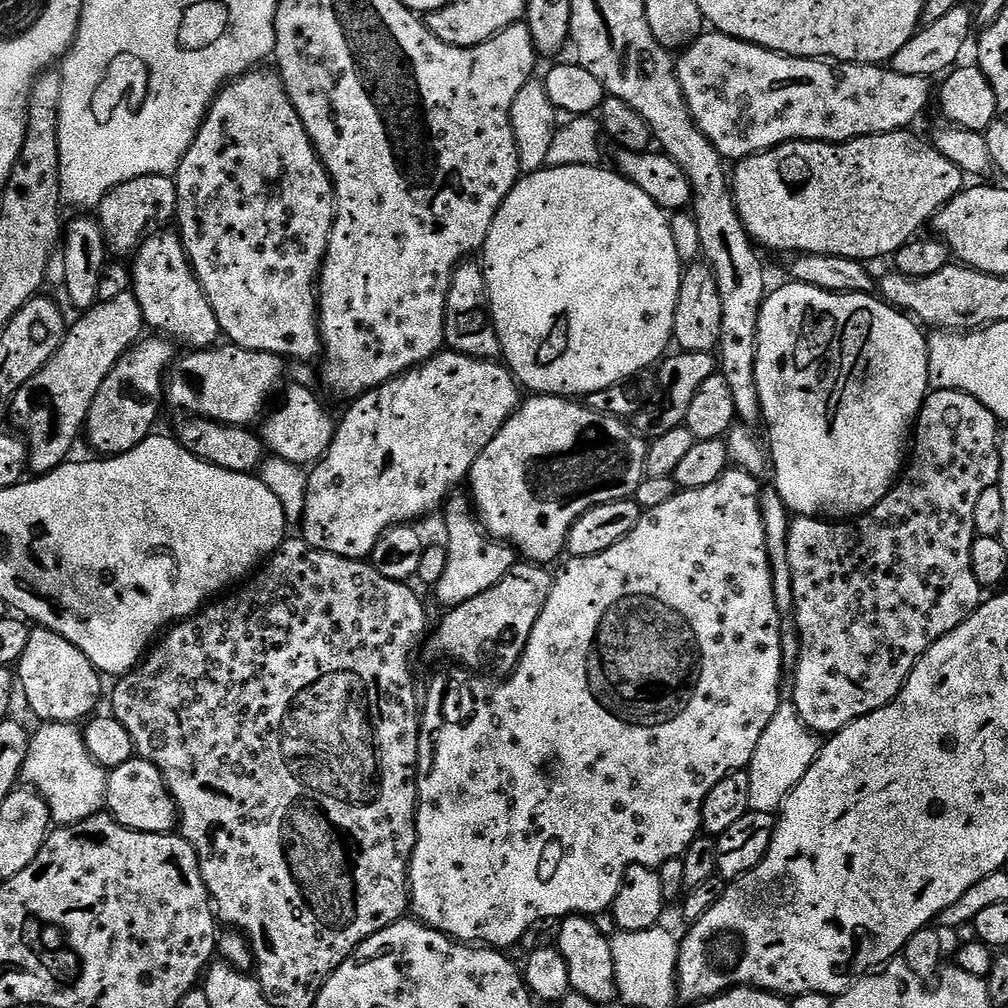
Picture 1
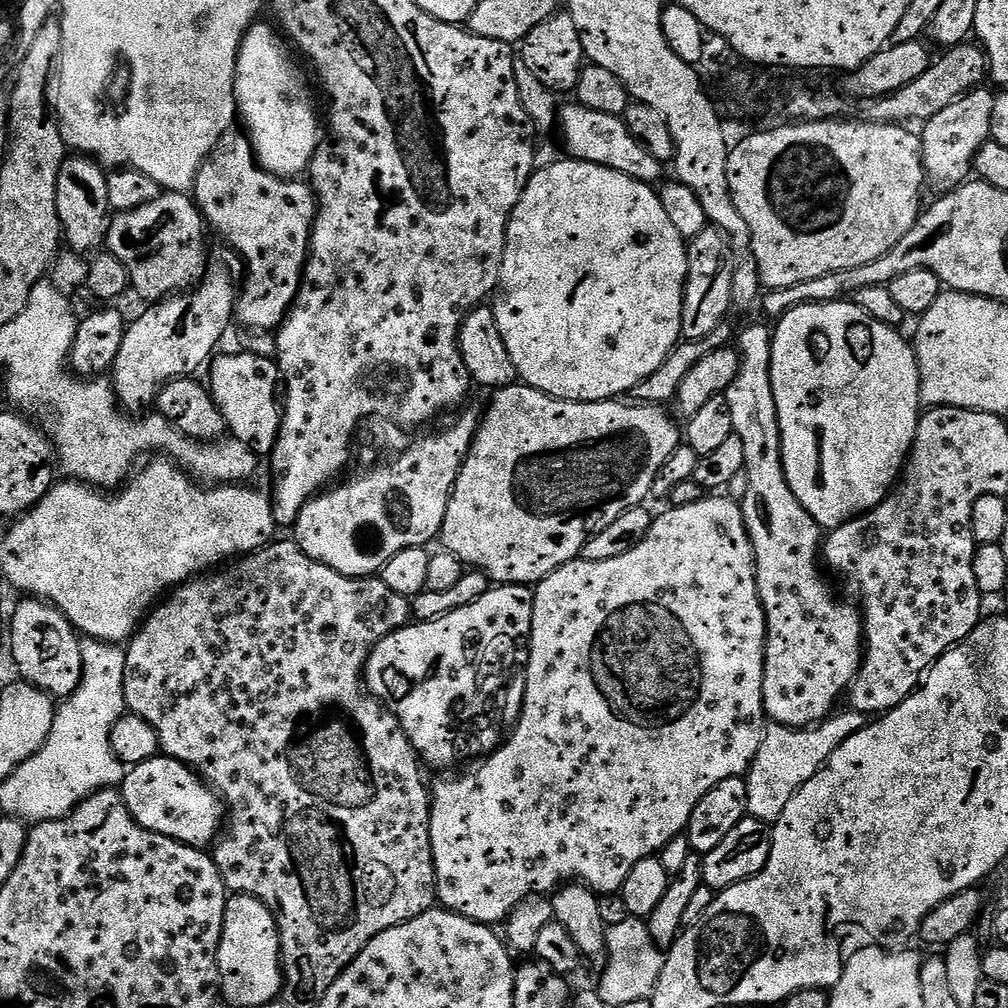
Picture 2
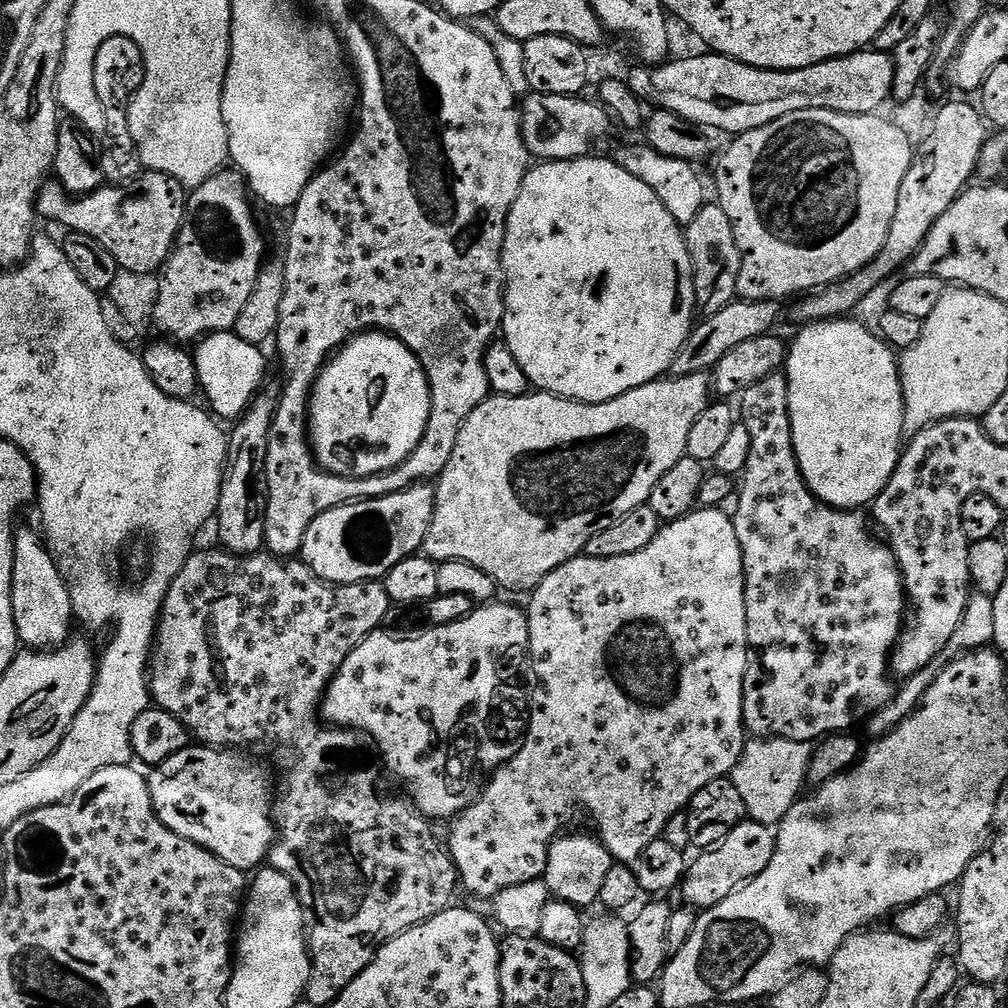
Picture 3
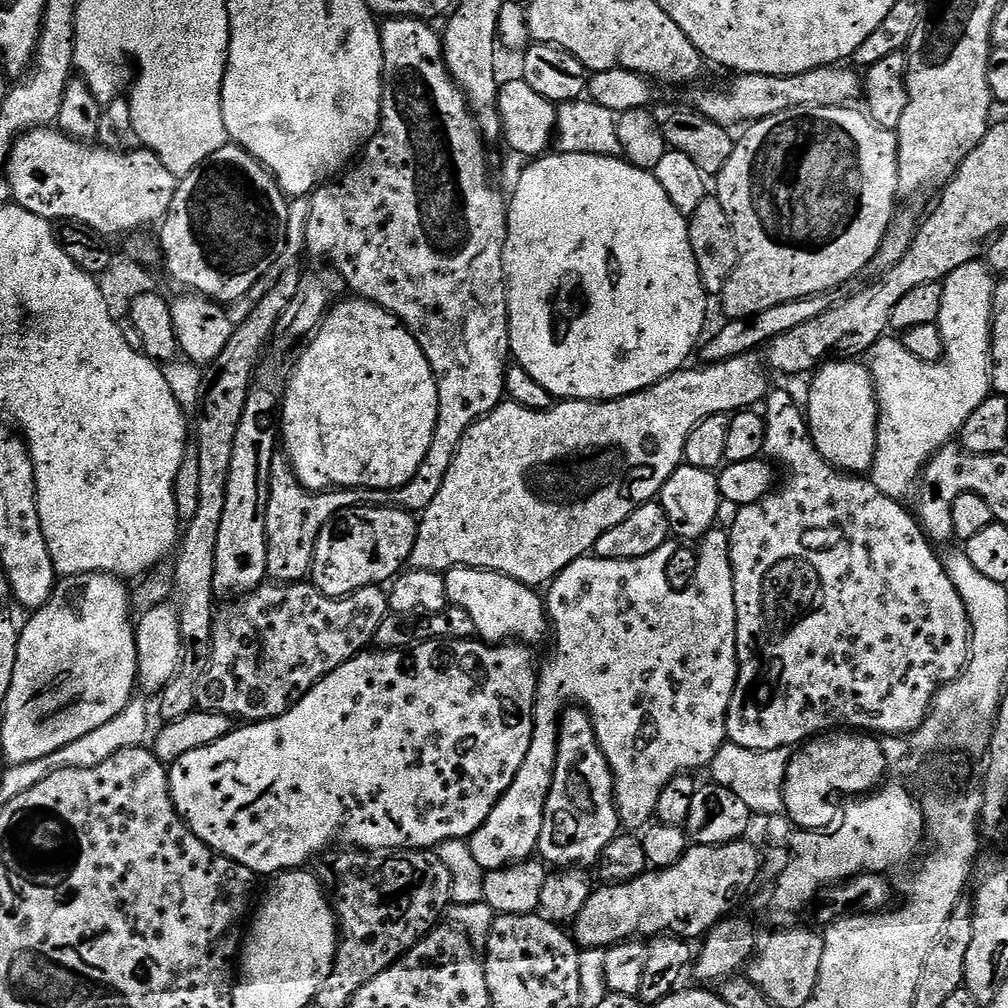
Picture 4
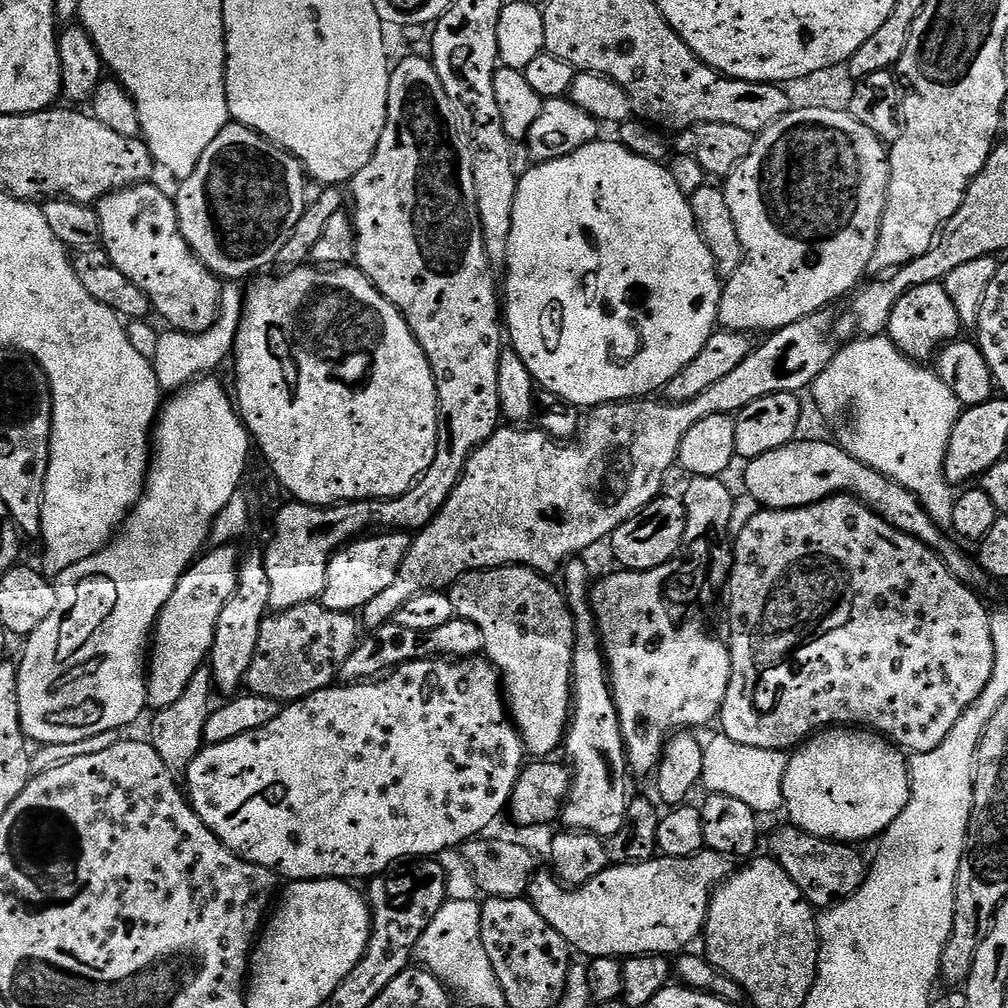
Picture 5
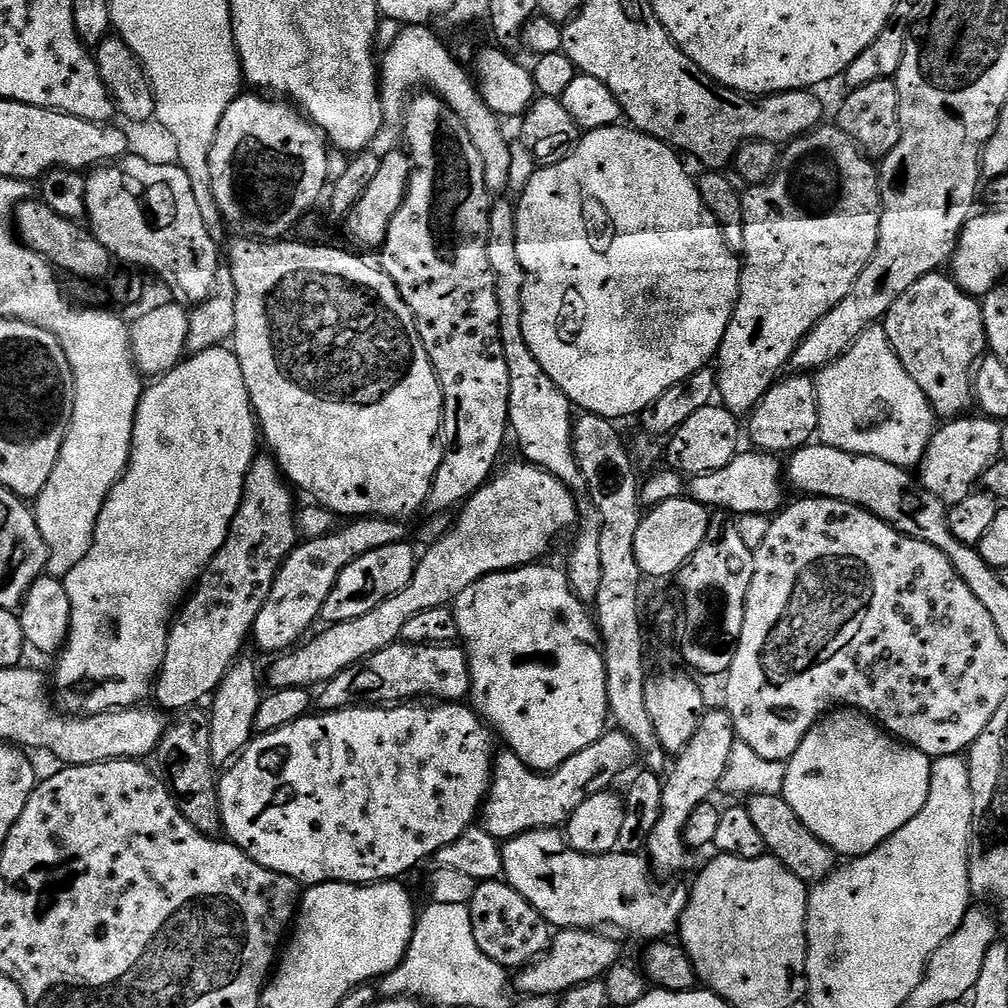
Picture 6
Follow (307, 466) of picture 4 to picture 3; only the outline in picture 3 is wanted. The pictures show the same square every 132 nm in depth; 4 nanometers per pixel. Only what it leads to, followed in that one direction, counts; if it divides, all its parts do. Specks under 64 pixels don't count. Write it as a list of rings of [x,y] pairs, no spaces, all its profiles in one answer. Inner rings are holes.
[[[373,330],[362,332],[359,336],[353,336],[343,348],[339,349],[324,365],[320,371],[320,376],[312,385],[312,399],[308,402],[308,439],[312,445],[312,454],[316,457],[316,463],[326,472],[332,472],[336,476],[346,478],[366,478],[367,476],[377,476],[383,472],[388,472],[391,468],[396,468],[414,452],[414,446],[422,442],[422,434],[426,434],[426,422],[430,422],[430,386],[422,366],[418,362],[416,355],[401,342],[397,336],[390,332]]]

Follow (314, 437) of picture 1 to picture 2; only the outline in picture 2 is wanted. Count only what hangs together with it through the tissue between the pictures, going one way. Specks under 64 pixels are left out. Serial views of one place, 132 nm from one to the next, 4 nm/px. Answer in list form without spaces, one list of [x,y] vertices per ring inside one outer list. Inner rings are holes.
[[[243,350],[235,351],[229,356],[217,355],[211,361],[212,373],[206,379],[206,384],[226,422],[231,439],[250,446],[250,450],[254,450],[257,456],[268,458],[278,438],[282,415],[282,404],[278,399],[278,389],[282,384],[280,369],[275,359]]]

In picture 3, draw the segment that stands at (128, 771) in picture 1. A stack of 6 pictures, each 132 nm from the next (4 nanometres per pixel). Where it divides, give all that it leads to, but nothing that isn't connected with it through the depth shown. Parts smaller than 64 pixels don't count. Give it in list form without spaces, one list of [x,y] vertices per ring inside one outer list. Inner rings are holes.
[[[189,746],[147,773],[152,805],[162,823],[245,874],[269,859],[274,839],[274,780],[272,784],[267,770],[248,756],[240,750]]]

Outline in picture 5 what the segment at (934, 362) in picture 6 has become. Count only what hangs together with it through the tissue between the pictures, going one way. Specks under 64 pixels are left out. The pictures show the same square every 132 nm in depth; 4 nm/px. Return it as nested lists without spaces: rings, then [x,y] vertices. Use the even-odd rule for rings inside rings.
[[[943,283],[918,286],[898,298],[886,329],[888,339],[894,342],[897,350],[917,362],[931,361],[944,345],[952,343],[961,332],[956,303],[952,301],[952,296]]]

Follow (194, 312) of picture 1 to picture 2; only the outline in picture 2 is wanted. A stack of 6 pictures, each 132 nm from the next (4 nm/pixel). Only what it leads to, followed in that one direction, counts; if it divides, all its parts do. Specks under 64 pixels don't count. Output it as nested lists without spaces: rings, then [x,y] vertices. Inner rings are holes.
[[[161,191],[154,202],[111,217],[106,248],[126,266],[131,287],[147,302],[159,302],[200,283],[206,271],[204,232],[204,215],[191,195]]]

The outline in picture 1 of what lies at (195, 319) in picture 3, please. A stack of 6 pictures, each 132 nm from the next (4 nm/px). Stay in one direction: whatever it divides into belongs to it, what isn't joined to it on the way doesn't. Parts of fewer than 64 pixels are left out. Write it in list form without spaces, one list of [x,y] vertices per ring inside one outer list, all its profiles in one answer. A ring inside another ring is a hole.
[[[168,338],[141,339],[128,350],[106,375],[90,406],[86,425],[86,440],[93,453],[101,457],[121,456],[138,446],[147,436],[153,435],[156,419],[160,416],[160,404],[166,400],[166,377],[177,359],[173,341]]]

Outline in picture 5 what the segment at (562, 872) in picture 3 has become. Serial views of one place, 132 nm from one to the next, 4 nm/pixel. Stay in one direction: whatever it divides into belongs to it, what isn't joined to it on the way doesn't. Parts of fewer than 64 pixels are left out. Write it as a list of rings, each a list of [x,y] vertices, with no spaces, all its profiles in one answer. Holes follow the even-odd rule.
[[[573,558],[563,565],[564,584],[562,591],[564,601],[568,604],[570,614],[574,618],[574,662],[572,663],[572,714],[568,731],[562,745],[568,751],[567,763],[570,765],[572,785],[568,798],[564,801],[562,824],[565,829],[574,832],[589,832],[601,838],[618,834],[622,830],[622,822],[626,818],[626,810],[630,793],[628,793],[628,754],[624,750],[622,726],[618,718],[616,703],[612,697],[612,686],[608,678],[608,659],[604,656],[604,643],[600,640],[600,630],[592,615],[592,586],[594,575],[583,564],[583,559]]]

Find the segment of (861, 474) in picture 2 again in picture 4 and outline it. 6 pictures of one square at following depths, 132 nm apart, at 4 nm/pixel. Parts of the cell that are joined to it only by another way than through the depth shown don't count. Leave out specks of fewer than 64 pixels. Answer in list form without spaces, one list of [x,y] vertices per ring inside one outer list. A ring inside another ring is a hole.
[[[855,359],[833,360],[825,363],[811,377],[812,389],[808,392],[806,403],[806,419],[808,430],[812,434],[812,441],[822,458],[833,469],[845,474],[864,474],[871,469],[876,453],[876,428],[880,425],[880,405],[876,402],[876,383],[872,381],[872,373]]]

